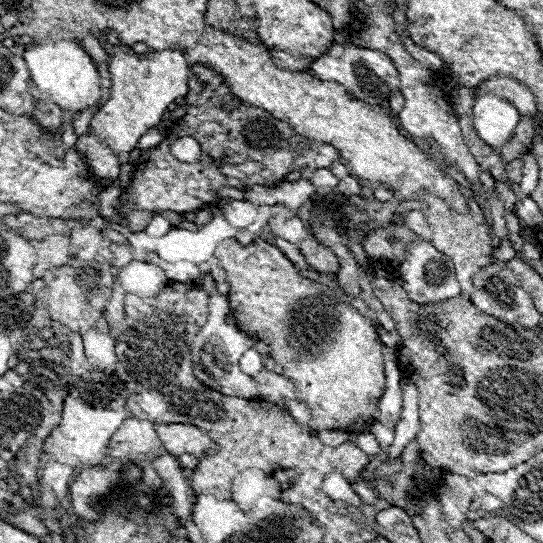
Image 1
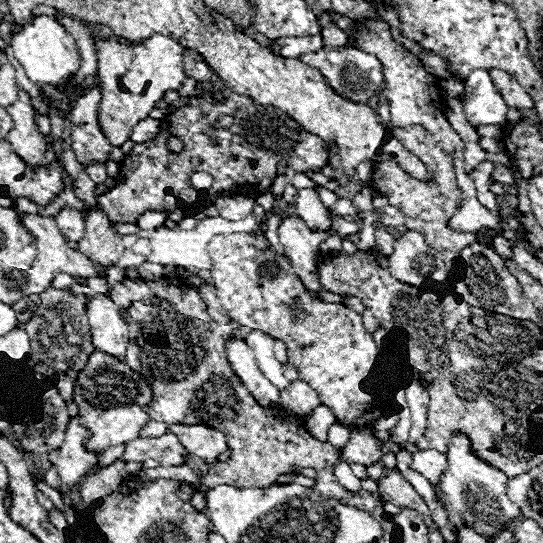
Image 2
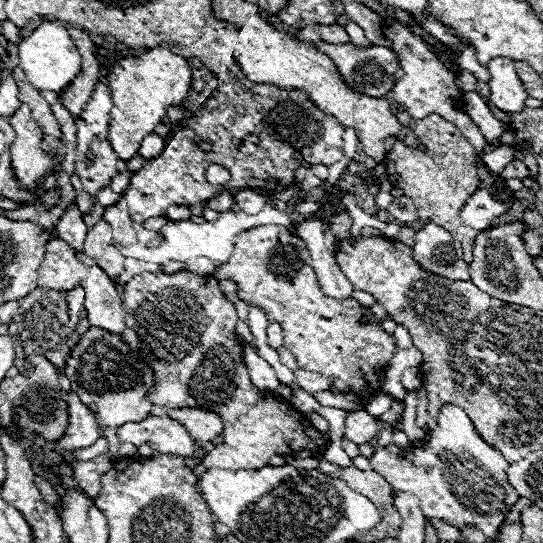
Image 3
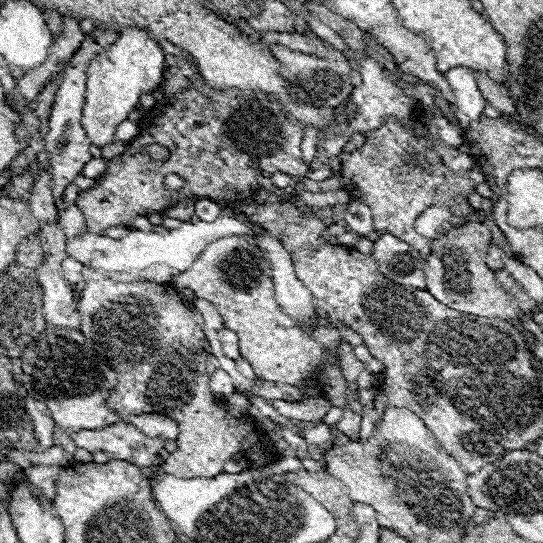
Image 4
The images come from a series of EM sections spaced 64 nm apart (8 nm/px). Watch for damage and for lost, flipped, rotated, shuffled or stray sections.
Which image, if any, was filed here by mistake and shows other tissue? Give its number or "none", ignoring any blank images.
none

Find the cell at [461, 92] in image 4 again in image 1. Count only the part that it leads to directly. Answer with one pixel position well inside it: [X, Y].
[495, 119]

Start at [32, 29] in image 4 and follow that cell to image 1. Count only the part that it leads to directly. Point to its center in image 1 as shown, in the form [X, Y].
[62, 71]

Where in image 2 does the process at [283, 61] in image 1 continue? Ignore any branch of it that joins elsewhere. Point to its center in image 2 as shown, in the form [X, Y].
[289, 48]

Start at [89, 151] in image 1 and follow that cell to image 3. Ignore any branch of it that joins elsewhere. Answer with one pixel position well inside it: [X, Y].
[107, 198]

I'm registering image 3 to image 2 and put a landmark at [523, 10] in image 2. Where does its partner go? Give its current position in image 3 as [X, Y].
[542, 3]

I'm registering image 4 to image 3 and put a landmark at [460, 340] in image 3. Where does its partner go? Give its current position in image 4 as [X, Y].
[417, 350]

